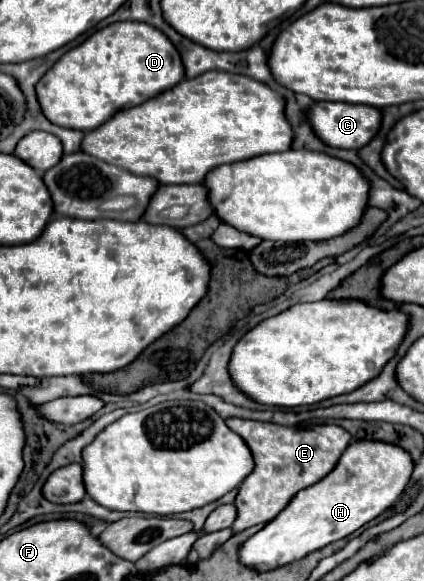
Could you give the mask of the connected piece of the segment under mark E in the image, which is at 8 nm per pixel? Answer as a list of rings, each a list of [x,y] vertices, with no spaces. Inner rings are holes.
[[[229,417],[227,425],[245,439],[255,459],[255,469],[241,483],[235,499],[235,533],[275,519],[275,515],[287,507],[287,503],[297,491],[311,487],[313,483],[321,481],[327,473],[333,471],[341,453],[347,449],[351,441],[349,431],[345,431],[339,425],[315,425],[313,429],[299,429],[239,417]]]

